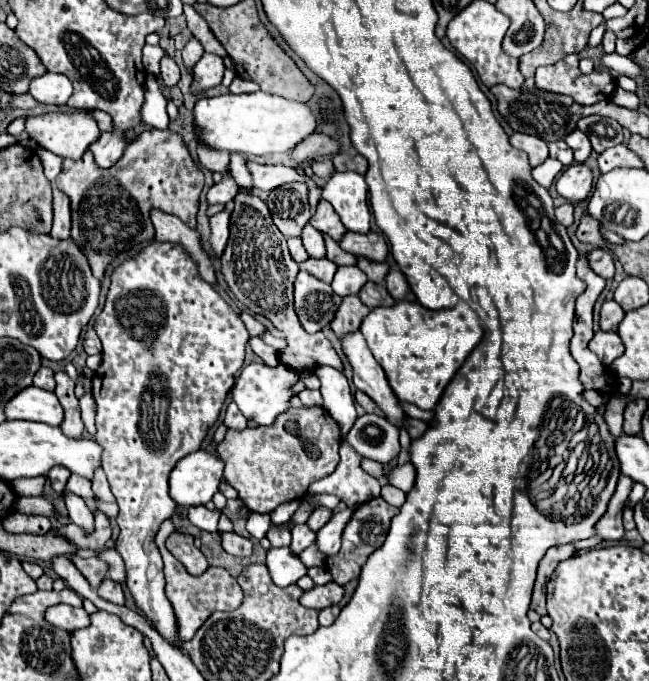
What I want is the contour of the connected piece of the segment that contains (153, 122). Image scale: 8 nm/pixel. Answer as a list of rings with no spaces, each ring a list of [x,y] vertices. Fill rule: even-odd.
[[[146,77],[144,83],[144,105],[140,109],[142,123],[152,129],[168,129],[168,113],[166,113],[166,99],[152,77]]]

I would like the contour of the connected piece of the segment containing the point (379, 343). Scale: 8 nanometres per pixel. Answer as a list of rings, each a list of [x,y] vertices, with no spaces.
[[[408,301],[394,303],[392,307],[374,307],[362,319],[360,333],[374,359],[386,371],[396,397],[426,411],[436,407],[444,387],[484,335],[478,323],[468,323],[456,309],[432,311]]]

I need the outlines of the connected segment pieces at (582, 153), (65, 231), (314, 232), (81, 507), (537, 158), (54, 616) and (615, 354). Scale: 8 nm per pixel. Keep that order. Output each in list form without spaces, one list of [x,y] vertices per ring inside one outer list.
[[[572,131],[570,135],[564,137],[564,141],[568,143],[568,147],[574,151],[574,159],[578,163],[584,163],[588,159],[588,155],[592,153],[592,145],[588,141],[588,137],[582,131]]]
[[[54,189],[54,225],[50,237],[68,239],[70,237],[70,199]]]
[[[306,225],[304,231],[302,231],[302,243],[304,243],[304,249],[310,257],[314,259],[320,259],[324,257],[324,239],[322,239],[322,233],[318,233],[318,229],[314,229],[312,225]]]
[[[64,491],[64,495],[66,495],[66,501],[68,501],[68,513],[70,513],[72,523],[82,527],[82,531],[86,535],[92,535],[94,533],[94,513],[88,509],[84,499],[76,497],[74,493],[66,493],[66,491]]]
[[[514,133],[510,137],[510,143],[522,151],[528,153],[528,159],[530,159],[530,165],[536,167],[540,165],[544,159],[548,159],[548,147],[546,147],[546,141],[542,141],[540,137],[534,137],[534,135],[526,135],[526,133]]]
[[[52,605],[46,609],[46,621],[56,627],[62,629],[66,633],[74,633],[78,629],[84,629],[90,625],[88,613],[84,609],[76,609],[70,605]]]
[[[598,331],[590,341],[590,351],[594,351],[598,359],[608,367],[624,353],[624,345],[616,331]]]

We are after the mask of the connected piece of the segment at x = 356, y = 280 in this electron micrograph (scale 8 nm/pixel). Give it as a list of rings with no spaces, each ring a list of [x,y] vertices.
[[[338,267],[332,281],[332,289],[340,297],[346,297],[346,295],[356,295],[364,283],[366,275],[358,267]]]

